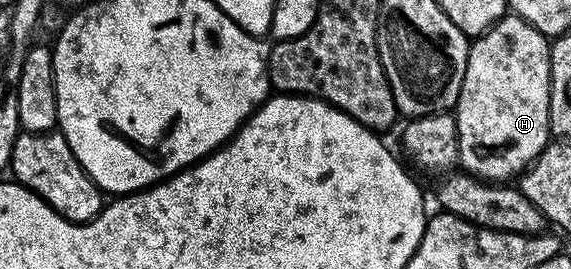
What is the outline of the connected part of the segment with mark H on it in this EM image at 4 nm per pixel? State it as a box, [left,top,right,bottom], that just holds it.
[455,17,550,183]

